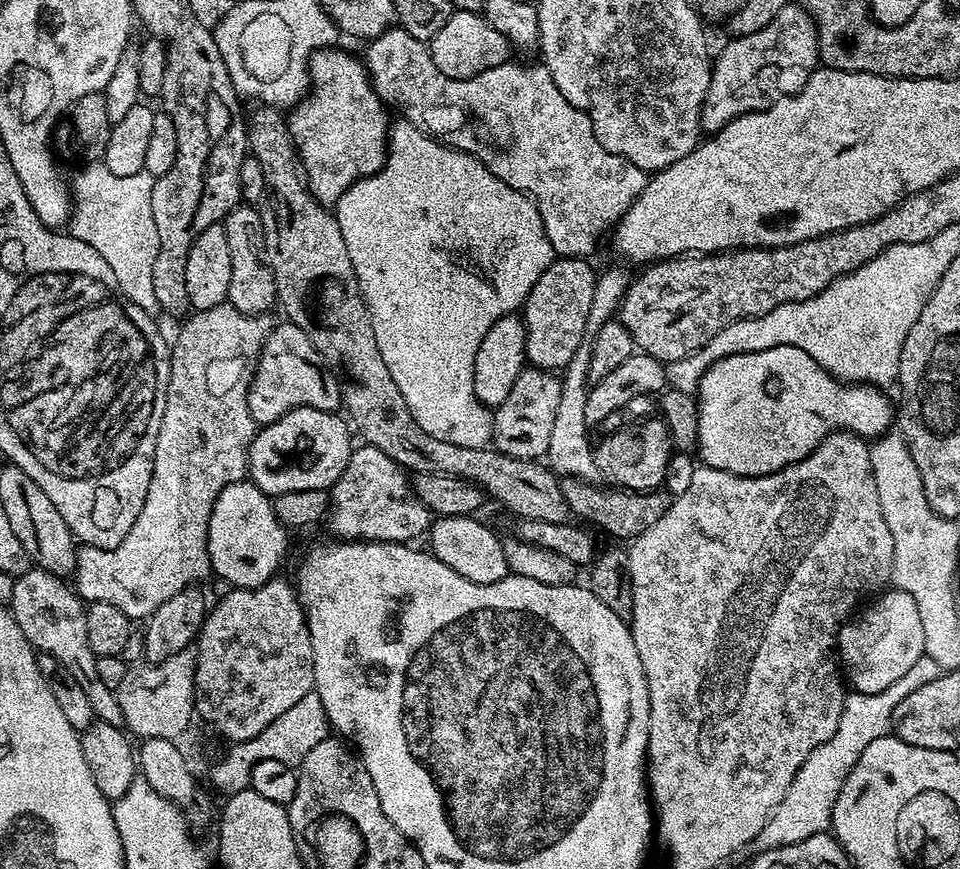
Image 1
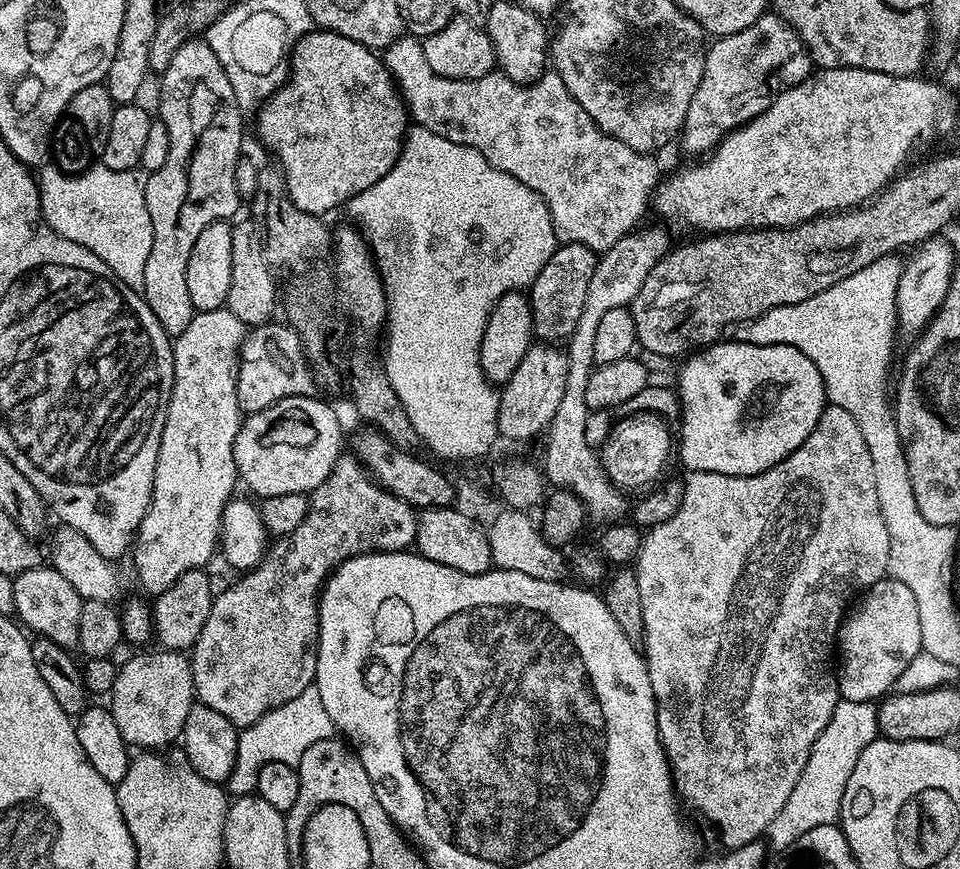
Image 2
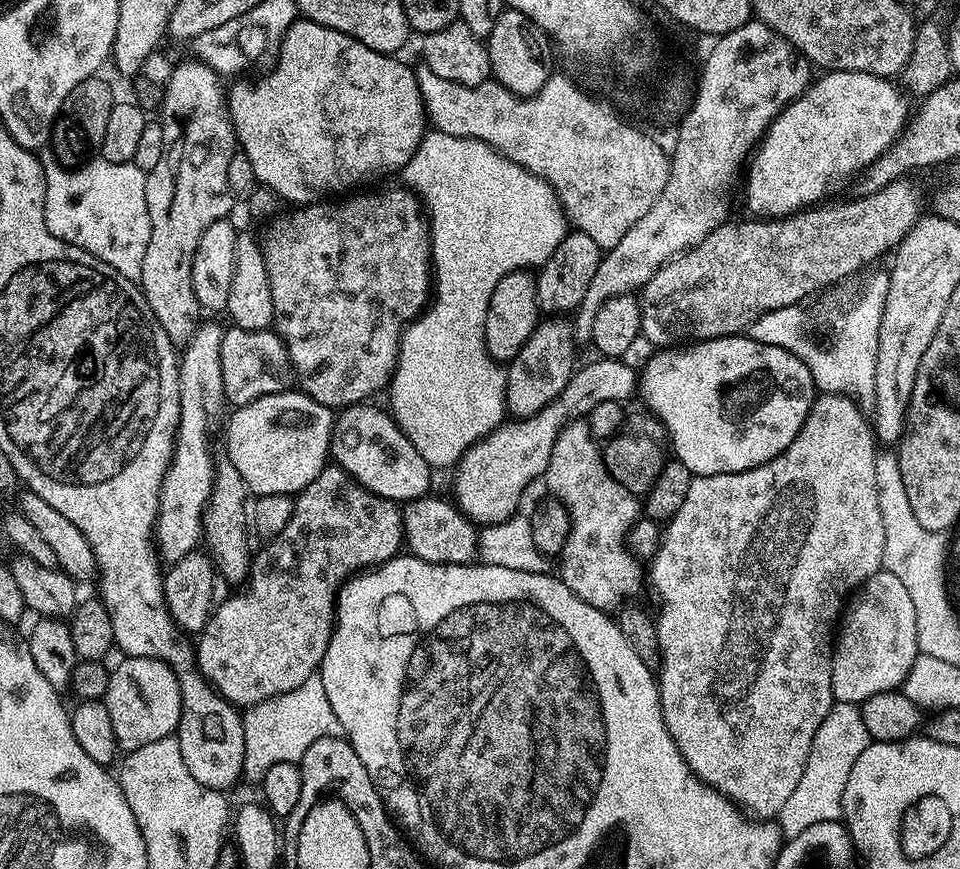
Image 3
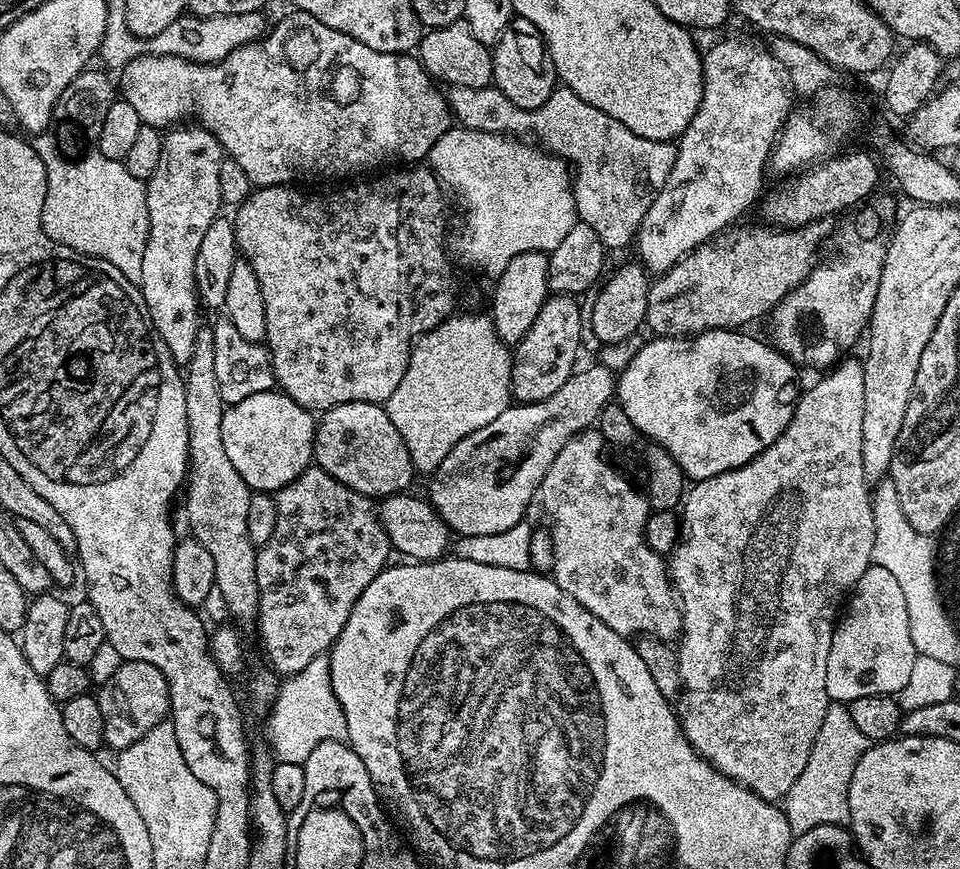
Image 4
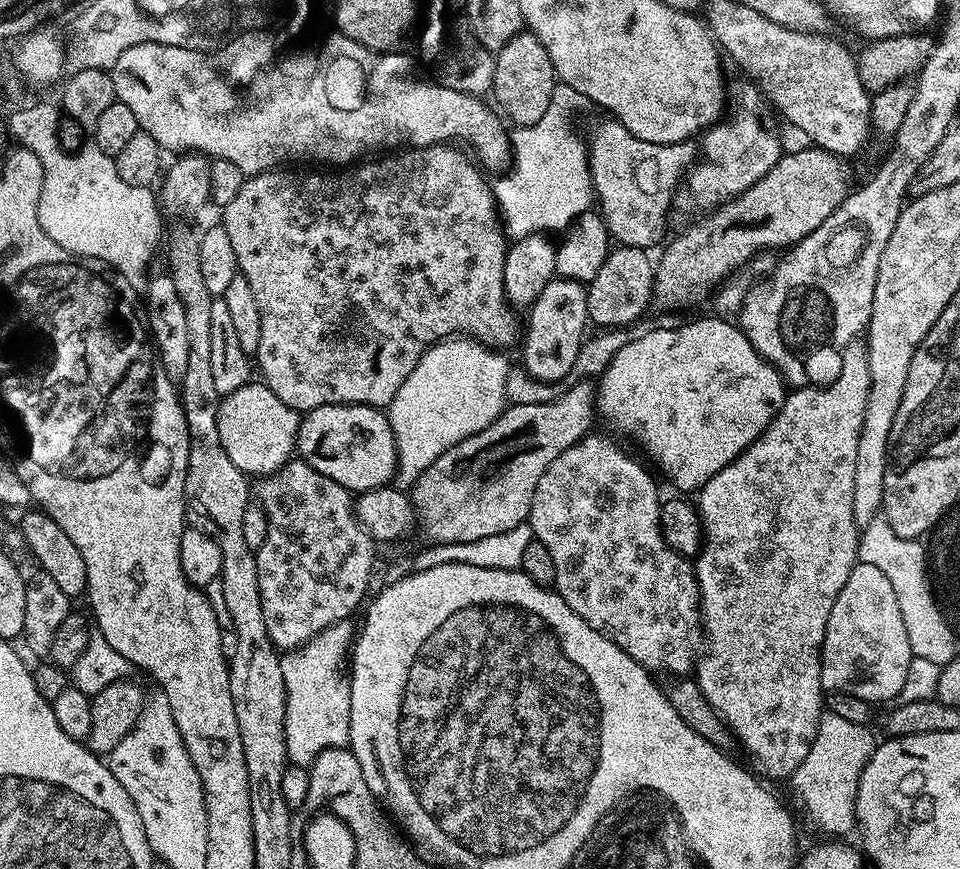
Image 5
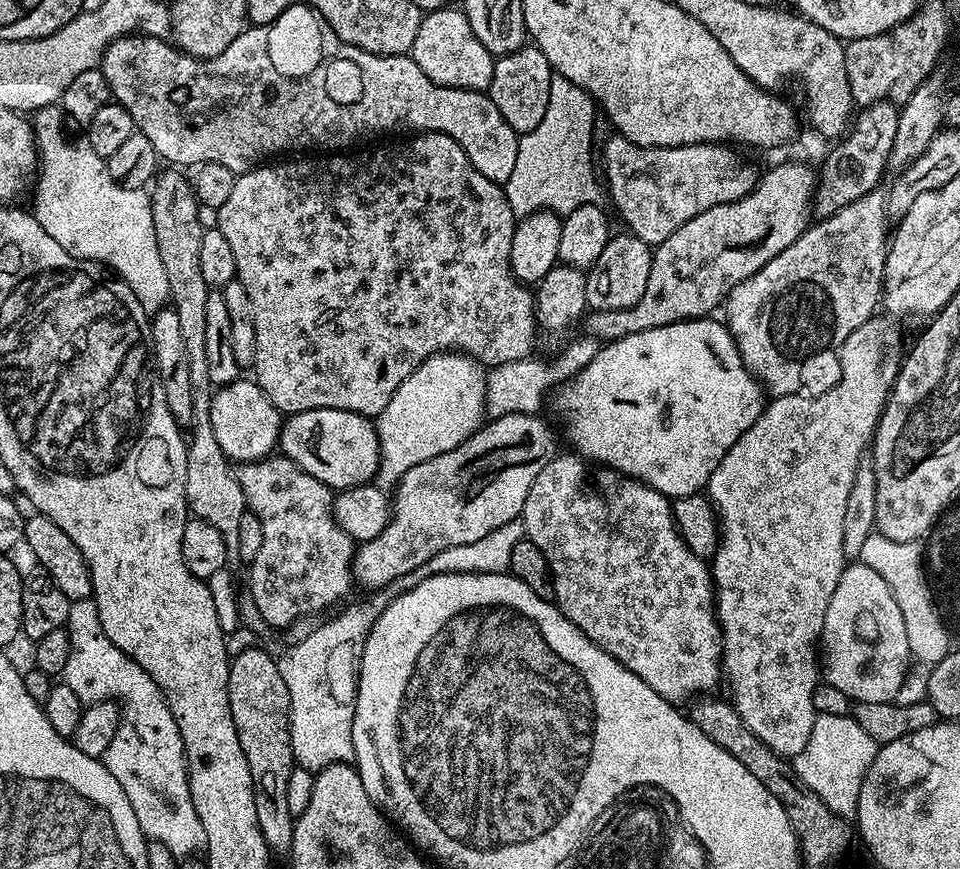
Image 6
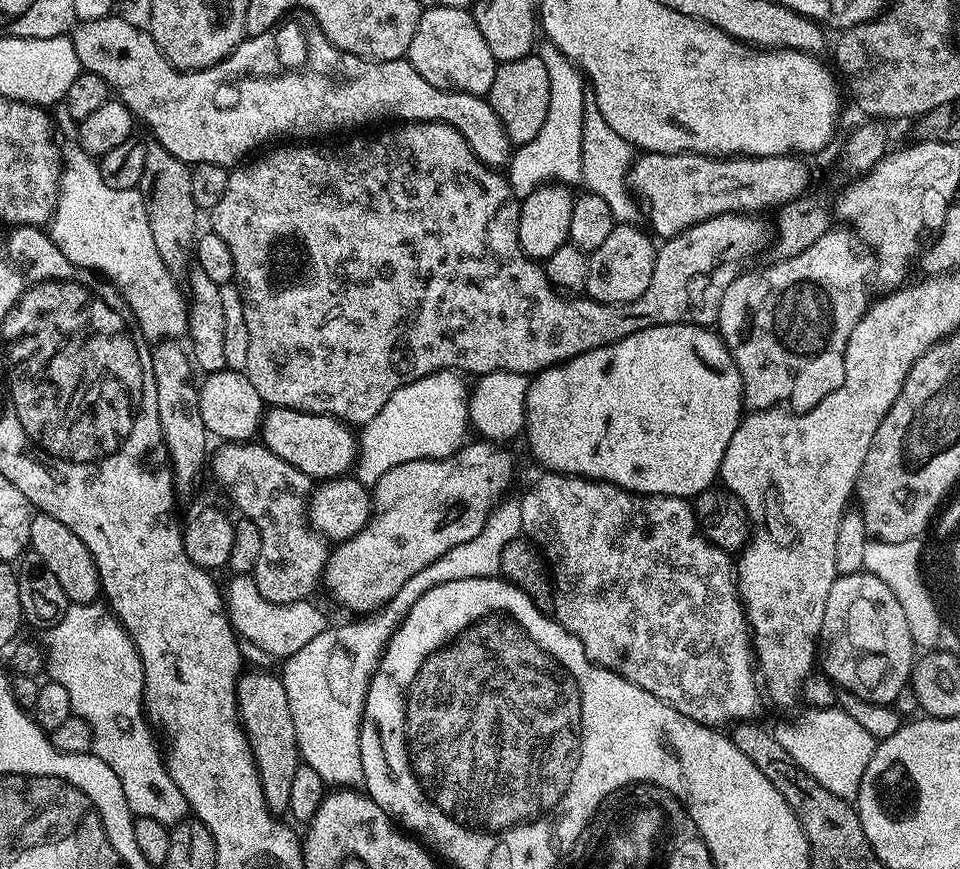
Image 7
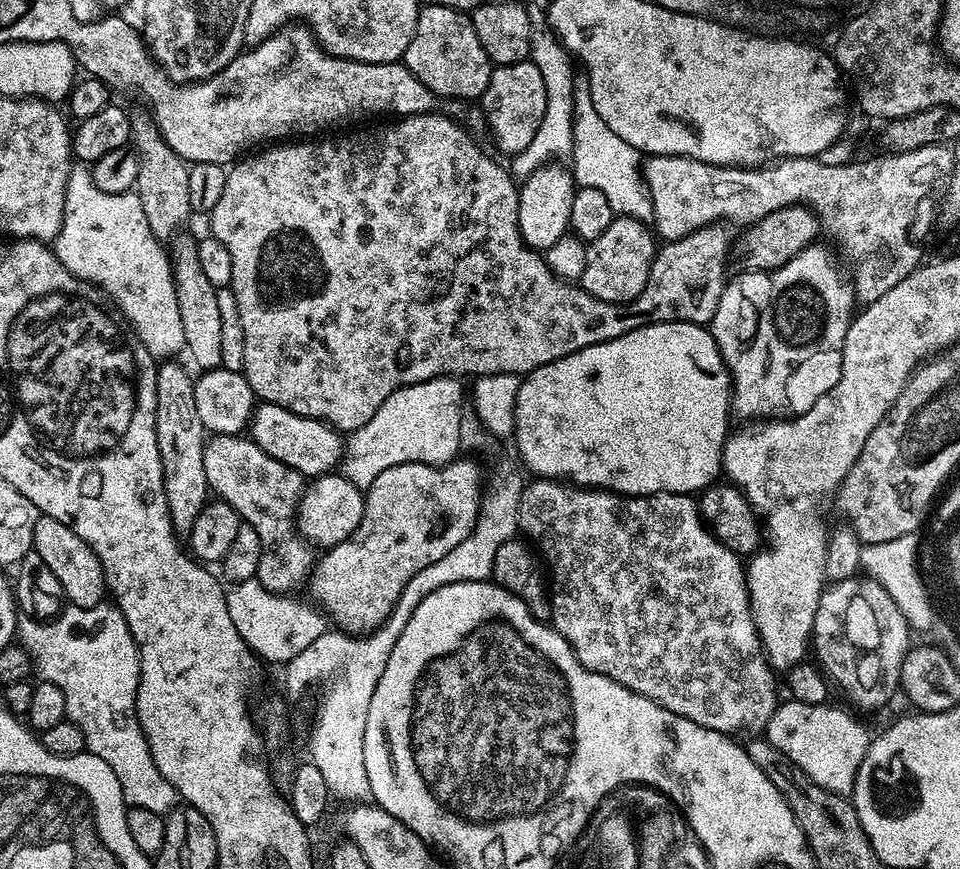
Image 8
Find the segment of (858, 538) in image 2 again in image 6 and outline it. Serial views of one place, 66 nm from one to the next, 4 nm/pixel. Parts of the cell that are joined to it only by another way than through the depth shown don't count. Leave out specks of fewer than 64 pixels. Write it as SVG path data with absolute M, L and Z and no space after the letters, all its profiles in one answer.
M880 318L866 321L840 347L840 381L821 396L801 398L800 396L778 396L765 407L764 413L730 446L726 458L718 462L714 474L708 480L706 495L716 510L720 525L720 543L717 544L710 560L712 583L716 589L716 616L720 619L720 635L724 638L722 653L722 672L726 684L732 687L731 703L736 713L750 726L752 733L759 740L766 742L770 750L779 756L795 758L806 750L806 742L810 742L810 730L814 730L817 712L814 710L814 690L818 683L818 645L822 626L826 618L826 606L830 606L830 598L838 586L846 567L846 557L842 546L842 522L846 519L846 498L850 494L850 486L854 486L856 472L866 456L866 449L876 434L876 424L884 413L884 404L888 401L890 391L890 372L888 376L888 336L884 333L884 324Z

